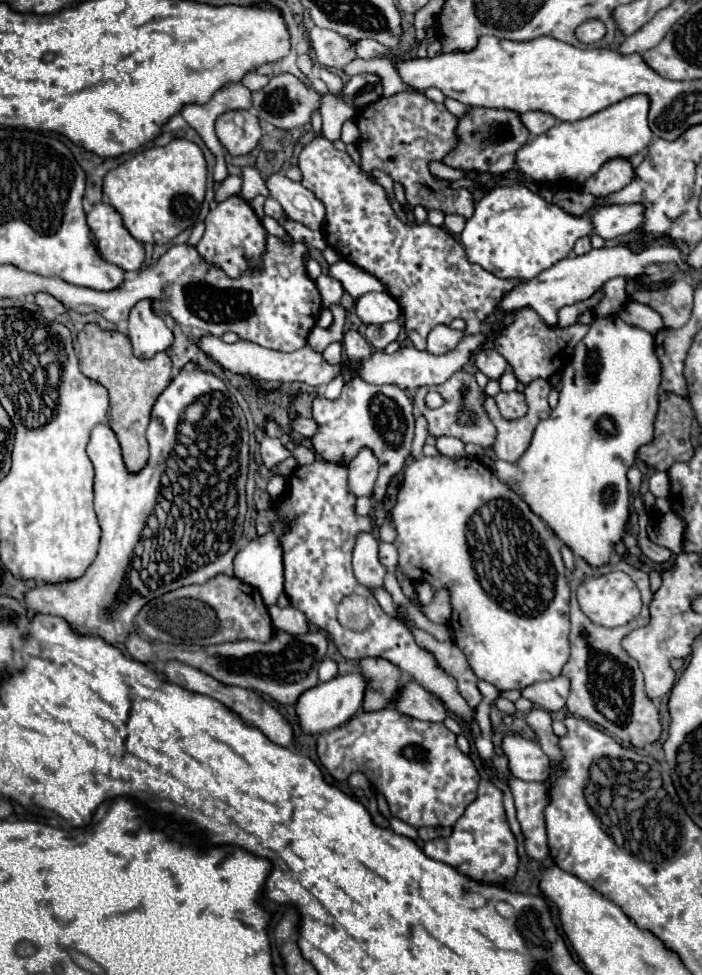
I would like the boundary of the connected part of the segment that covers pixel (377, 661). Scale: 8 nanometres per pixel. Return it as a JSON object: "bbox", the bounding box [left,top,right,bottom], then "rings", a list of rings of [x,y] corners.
{"bbox":[358,658,402,710],"rings":[[[362,658],[358,672],[366,678],[366,694],[362,700],[364,710],[388,708],[402,686],[402,672],[398,666],[384,658]]]}

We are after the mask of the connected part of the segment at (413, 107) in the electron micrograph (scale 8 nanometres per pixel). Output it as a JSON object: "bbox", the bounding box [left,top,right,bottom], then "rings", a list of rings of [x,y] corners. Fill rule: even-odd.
{"bbox":[356,92,474,218],"rings":[[[402,92],[390,98],[380,98],[368,104],[356,116],[360,128],[358,150],[362,156],[362,170],[370,174],[374,168],[392,176],[392,180],[402,182],[406,188],[408,210],[414,206],[424,206],[426,210],[442,210],[444,214],[460,214],[470,218],[474,214],[472,194],[462,190],[452,190],[446,180],[436,180],[428,172],[428,162],[442,160],[456,146],[456,116],[446,110],[444,104],[432,102],[418,92]]]}

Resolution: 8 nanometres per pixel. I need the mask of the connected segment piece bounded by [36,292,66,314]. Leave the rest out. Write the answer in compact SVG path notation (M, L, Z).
M38 292L38 294L36 294L36 304L38 304L40 308L50 308L50 310L54 310L56 314L64 314L64 312L66 312L66 308L62 306L62 302L58 302L54 296L50 296L50 294L46 294L46 292Z

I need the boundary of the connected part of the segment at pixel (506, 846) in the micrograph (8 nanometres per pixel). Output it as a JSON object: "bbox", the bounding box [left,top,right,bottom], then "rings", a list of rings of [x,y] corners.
{"bbox":[422,780,518,884],"rings":[[[480,780],[476,800],[468,804],[464,816],[452,828],[452,834],[446,838],[434,838],[424,842],[422,852],[428,858],[442,860],[444,864],[452,864],[460,874],[468,876],[478,884],[504,884],[510,882],[516,874],[518,856],[516,856],[516,840],[510,832],[504,804],[502,804],[502,790],[492,784],[492,780]]]}

